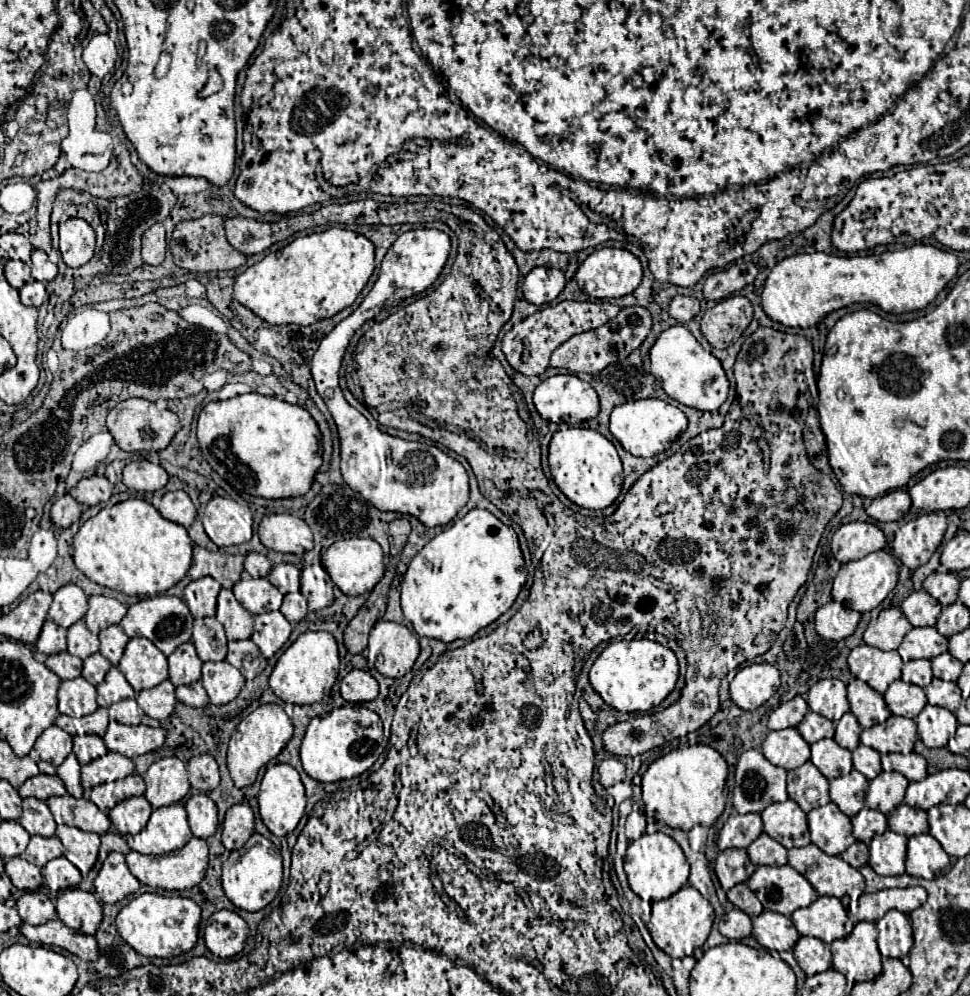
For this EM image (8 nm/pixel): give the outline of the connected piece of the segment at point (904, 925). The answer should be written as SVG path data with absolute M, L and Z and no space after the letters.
M891 909L883 919L877 921L879 929L879 951L883 957L903 959L913 947L913 931L907 913Z

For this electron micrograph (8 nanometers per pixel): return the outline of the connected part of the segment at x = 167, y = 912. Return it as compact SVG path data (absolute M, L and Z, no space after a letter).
M143 893L119 911L115 925L119 935L137 953L145 957L167 959L193 949L199 937L199 921L201 921L201 909L195 901L183 897L163 897L157 893Z

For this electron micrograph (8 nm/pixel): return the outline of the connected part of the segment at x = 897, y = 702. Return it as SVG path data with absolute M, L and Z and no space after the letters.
M901 679L891 683L883 697L893 715L901 715L901 717L909 717L909 719L915 719L927 703L925 691L921 687L903 683Z

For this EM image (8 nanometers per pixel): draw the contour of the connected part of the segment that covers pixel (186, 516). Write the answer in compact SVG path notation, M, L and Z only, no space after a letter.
M167 491L161 499L161 505L159 505L159 513L173 521L173 523L179 523L183 527L191 527L193 521L195 521L195 505L191 501L191 497L185 493L185 491Z

